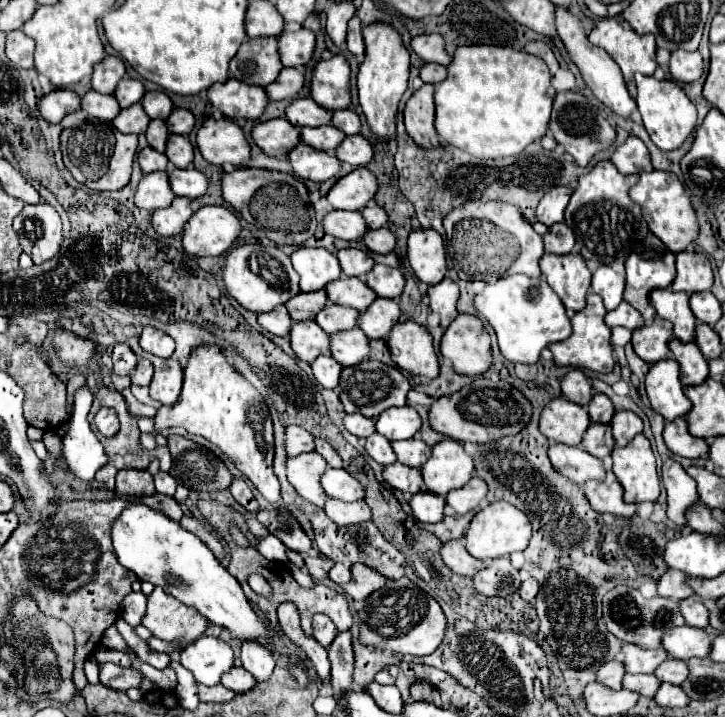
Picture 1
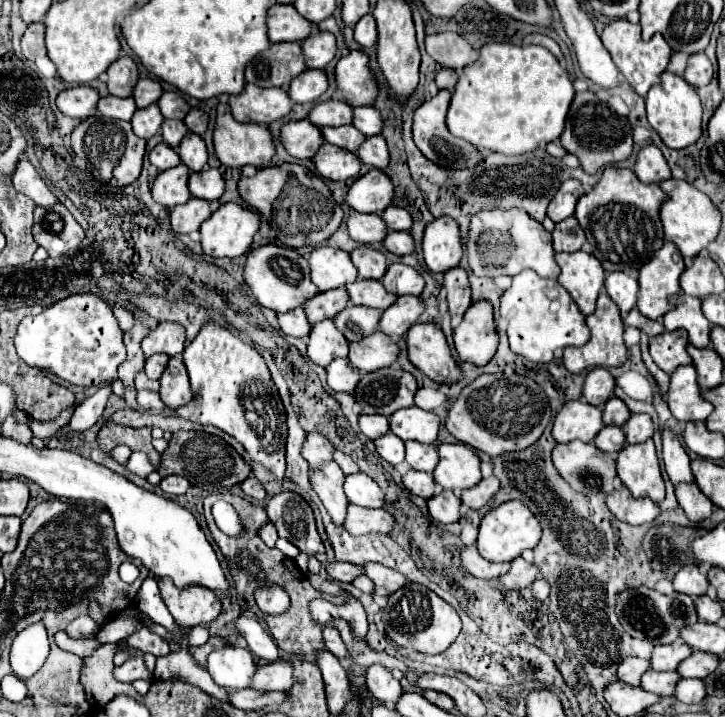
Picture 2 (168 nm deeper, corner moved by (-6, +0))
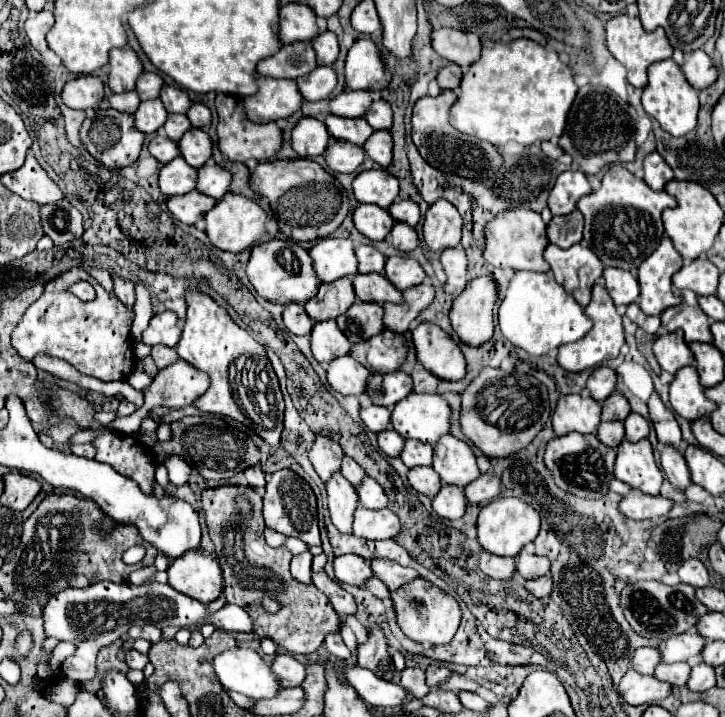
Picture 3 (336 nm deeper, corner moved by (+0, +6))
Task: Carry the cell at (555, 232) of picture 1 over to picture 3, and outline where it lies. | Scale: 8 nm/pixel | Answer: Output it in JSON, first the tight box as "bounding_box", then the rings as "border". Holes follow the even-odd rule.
{"bounding_box":[548,211,584,249],"border":[[[572,211],[570,215],[556,215],[548,223],[548,239],[560,249],[568,249],[582,241],[582,229],[584,217],[580,211]]]}

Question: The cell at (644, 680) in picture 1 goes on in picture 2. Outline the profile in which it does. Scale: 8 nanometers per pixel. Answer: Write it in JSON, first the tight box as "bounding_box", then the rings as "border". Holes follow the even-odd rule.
{"bounding_box":[640,669,680,695],"border":[[[648,669],[644,673],[644,677],[640,679],[640,687],[650,691],[650,693],[656,693],[656,695],[672,695],[674,693],[674,687],[678,683],[680,675],[676,671],[666,671],[666,673],[658,673],[658,671],[652,671]]]}

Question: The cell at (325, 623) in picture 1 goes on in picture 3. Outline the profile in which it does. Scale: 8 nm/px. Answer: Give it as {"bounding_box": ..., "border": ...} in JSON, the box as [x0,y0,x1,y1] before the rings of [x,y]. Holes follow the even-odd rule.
{"bounding_box":[324,633,352,661],"border":[[[328,633],[324,645],[326,645],[326,649],[328,649],[334,657],[338,657],[338,659],[342,659],[342,661],[350,661],[350,659],[352,659],[352,653],[350,653],[350,649],[344,645],[340,633]]]}

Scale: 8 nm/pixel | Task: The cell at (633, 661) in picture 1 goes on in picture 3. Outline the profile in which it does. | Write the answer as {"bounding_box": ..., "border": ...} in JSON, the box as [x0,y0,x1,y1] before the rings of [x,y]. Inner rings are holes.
{"bounding_box":[660,629,706,663],"border":[[[694,629],[686,631],[682,635],[674,635],[660,645],[662,661],[676,663],[676,661],[688,661],[690,657],[696,659],[702,653],[704,645],[706,645],[706,641]]]}

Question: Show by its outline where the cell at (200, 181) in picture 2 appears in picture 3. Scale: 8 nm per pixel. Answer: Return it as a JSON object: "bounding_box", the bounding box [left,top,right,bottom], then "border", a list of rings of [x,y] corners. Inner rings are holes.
{"bounding_box":[198,161,232,199],"border":[[[208,161],[204,167],[198,169],[198,191],[202,191],[208,197],[222,199],[230,191],[232,173],[216,165],[214,161]]]}

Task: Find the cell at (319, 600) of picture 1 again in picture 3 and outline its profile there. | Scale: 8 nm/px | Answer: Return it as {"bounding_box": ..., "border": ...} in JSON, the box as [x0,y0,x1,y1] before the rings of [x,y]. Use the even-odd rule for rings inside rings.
{"bounding_box":[202,485,340,653],"border":[[[222,485],[202,491],[202,509],[206,513],[206,525],[210,539],[216,547],[218,563],[224,571],[224,597],[228,603],[240,605],[252,619],[252,633],[258,637],[270,637],[288,653],[314,653],[324,637],[340,627],[340,617],[332,609],[328,597],[314,585],[302,585],[290,575],[290,551],[286,547],[272,549],[264,541],[264,517],[262,497],[252,487]],[[236,497],[246,497],[252,503],[252,517],[242,519],[234,511]],[[270,597],[280,603],[280,611],[268,613],[262,607],[262,599]]]}

